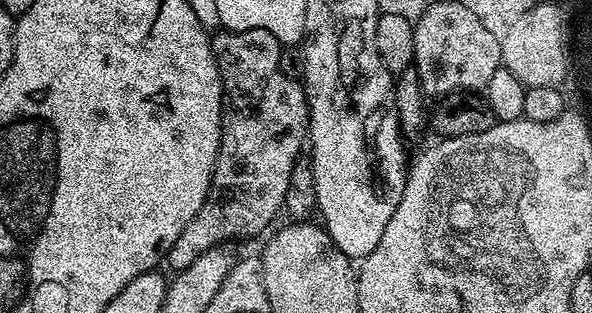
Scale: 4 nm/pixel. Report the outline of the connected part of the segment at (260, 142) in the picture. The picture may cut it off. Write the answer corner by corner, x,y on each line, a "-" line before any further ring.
222,29
218,33
218,36
216,34
213,36
212,46
214,48
214,60
218,66
220,81
222,82
222,136
220,137
220,149
216,157
214,176
210,182
206,200
204,205
200,205
200,213
196,213
196,217
192,217
192,221
188,221
184,233
180,233
180,237
176,237
176,245
172,245
172,249
166,254
165,262
167,264
170,263
171,272
174,273
188,269
188,265
192,265
192,261
196,261
196,257
208,253
208,249
229,244
229,239
246,239
249,235
260,234
277,217
278,211
280,215
286,202
288,181
292,175
292,169
298,158
303,154
304,144
308,139
310,106
306,103
306,89
299,80
288,77
280,69
280,53
282,52
283,44
279,43
276,37
272,37
272,33
268,33
268,29
244,29
243,31

